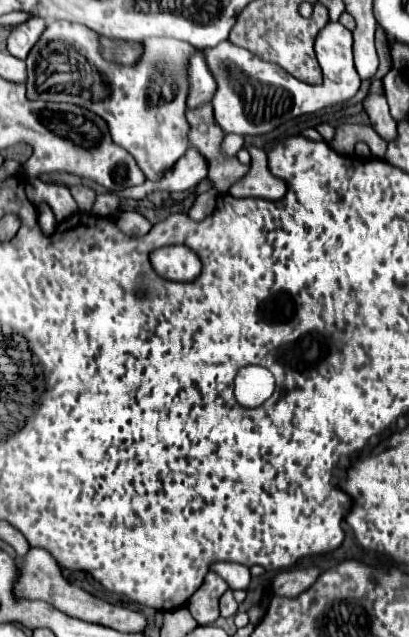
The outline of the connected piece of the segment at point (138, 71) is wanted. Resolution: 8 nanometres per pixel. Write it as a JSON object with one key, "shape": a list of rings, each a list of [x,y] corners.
{"shape":[[[53,21],[47,25],[41,39],[27,55],[27,99],[75,103],[101,115],[109,125],[111,139],[135,157],[137,165],[143,169],[149,181],[159,181],[163,173],[169,171],[189,147],[189,123],[185,119],[189,93],[187,65],[197,49],[185,41],[169,37],[145,39],[141,41],[141,49],[141,57],[135,65],[119,65],[103,57],[99,47],[99,33],[91,31],[85,25]]]}

